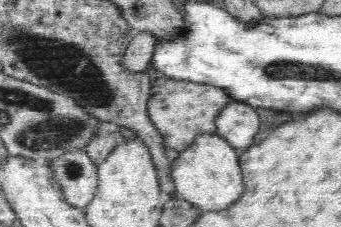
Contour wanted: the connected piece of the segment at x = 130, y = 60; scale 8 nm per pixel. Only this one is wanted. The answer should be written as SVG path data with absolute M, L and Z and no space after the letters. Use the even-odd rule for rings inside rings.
M134 32L126 48L123 65L131 72L144 72L154 55L157 36L152 32Z

